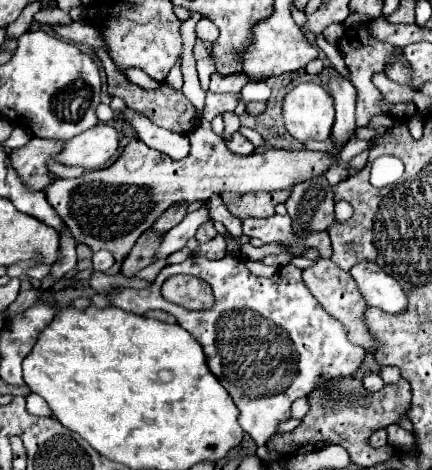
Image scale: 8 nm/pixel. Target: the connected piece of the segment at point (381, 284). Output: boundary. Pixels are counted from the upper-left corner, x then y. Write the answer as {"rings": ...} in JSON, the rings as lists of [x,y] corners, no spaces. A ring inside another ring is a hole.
{"rings":[[[358,262],[352,266],[350,274],[368,306],[376,306],[392,314],[398,314],[406,308],[404,290],[376,262]]]}

